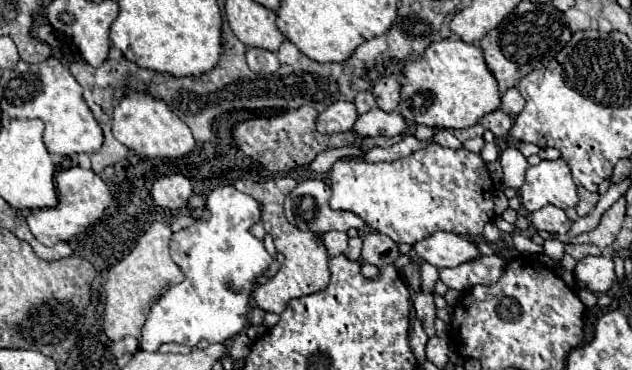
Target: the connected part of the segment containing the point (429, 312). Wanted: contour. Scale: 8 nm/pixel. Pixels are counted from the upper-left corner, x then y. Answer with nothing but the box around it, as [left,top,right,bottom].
[414,293,436,337]

